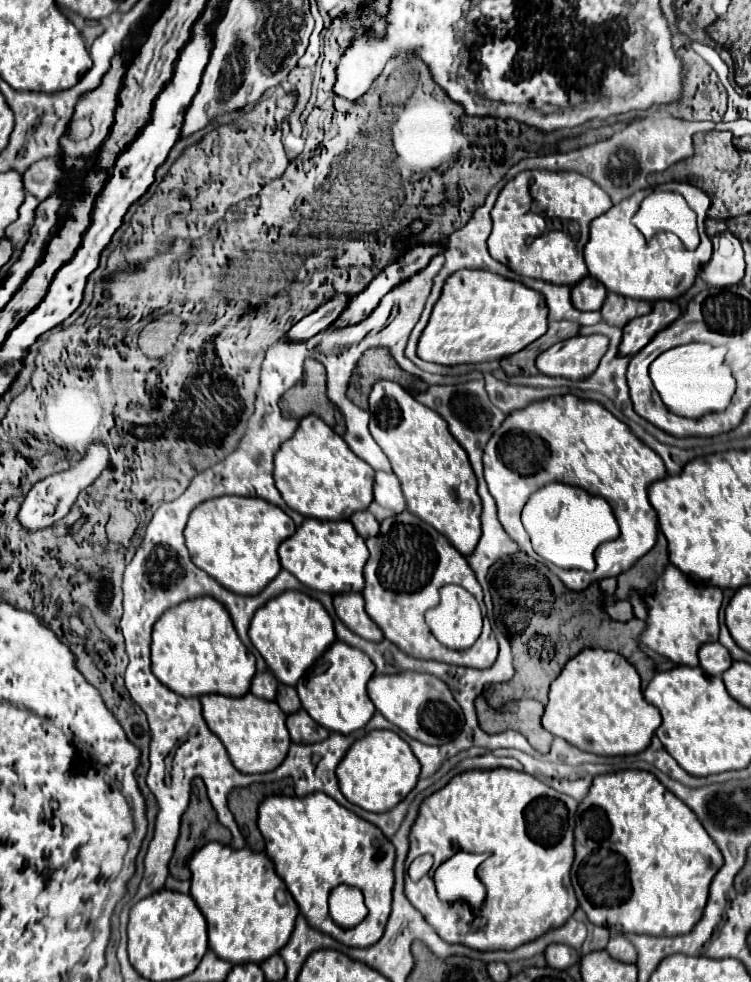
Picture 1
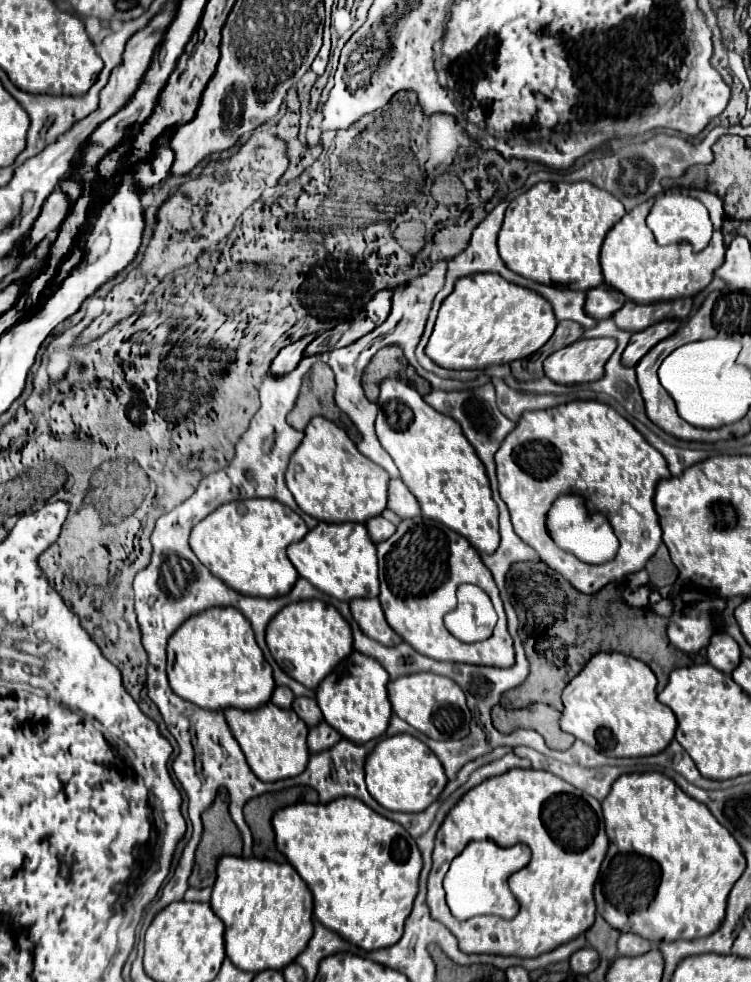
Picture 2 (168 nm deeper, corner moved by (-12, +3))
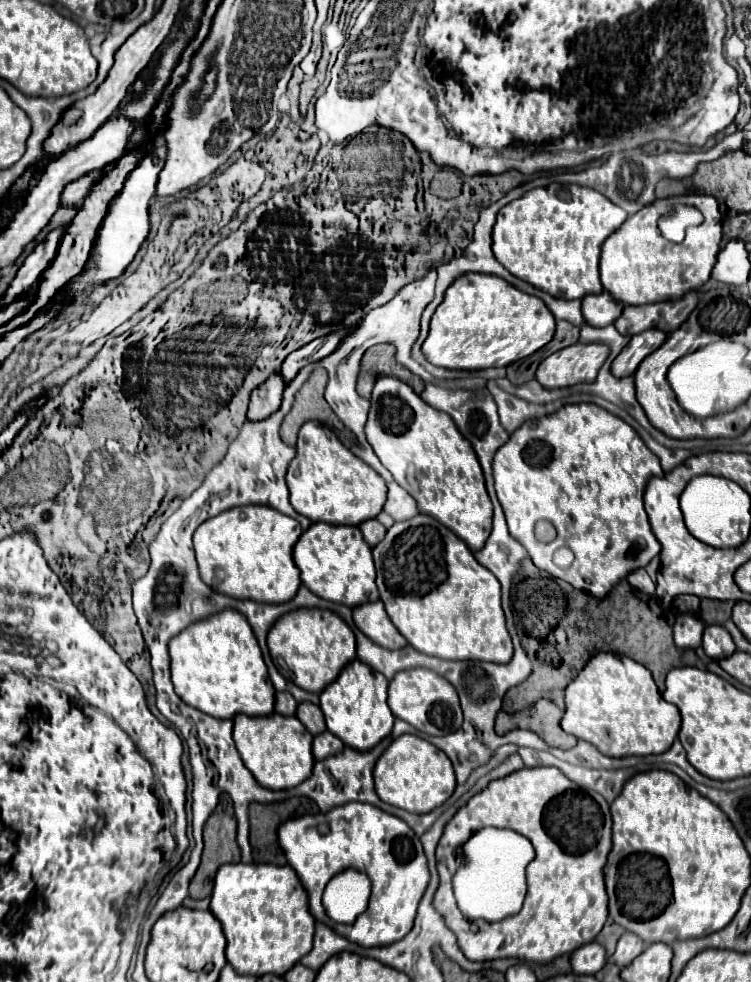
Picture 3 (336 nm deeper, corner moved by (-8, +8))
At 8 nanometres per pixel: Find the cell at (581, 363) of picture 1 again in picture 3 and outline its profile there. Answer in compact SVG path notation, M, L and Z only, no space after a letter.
M573 344L547 356L537 368L537 380L545 388L563 388L589 382L609 356L605 344Z

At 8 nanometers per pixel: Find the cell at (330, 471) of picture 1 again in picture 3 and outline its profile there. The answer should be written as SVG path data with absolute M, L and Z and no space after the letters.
M317 420L305 422L299 430L295 448L297 454L287 468L287 486L291 492L291 506L299 514L313 522L359 526L383 510L387 498L385 480L347 450L329 426L319 424Z

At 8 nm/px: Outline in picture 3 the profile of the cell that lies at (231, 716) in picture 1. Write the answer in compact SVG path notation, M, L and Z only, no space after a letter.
M277 712L269 716L237 716L233 718L233 738L241 760L265 788L293 788L311 774L315 762L311 754L313 736L305 730L297 716L281 716Z

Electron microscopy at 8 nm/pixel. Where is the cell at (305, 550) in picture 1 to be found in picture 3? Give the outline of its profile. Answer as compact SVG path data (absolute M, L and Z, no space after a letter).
M313 522L295 544L293 558L301 570L301 582L317 596L345 604L349 608L363 602L379 600L375 586L375 566L371 548L365 544L363 534L357 526L333 526L325 522Z

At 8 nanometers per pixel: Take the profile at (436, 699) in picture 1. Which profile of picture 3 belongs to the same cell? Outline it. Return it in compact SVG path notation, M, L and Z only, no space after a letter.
M413 668L397 672L395 678L389 682L389 708L391 712L415 726L417 730L429 734L429 736L445 736L461 728L463 724L463 712L459 706L459 696L455 686L439 676L433 670L427 668Z

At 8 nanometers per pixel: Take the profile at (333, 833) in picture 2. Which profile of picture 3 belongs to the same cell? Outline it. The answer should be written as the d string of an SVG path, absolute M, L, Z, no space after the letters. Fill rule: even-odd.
M347 802L347 804L341 804L337 808L331 808L325 814L303 814L303 816L295 816L295 818L281 822L277 828L277 838L279 838L281 850L285 852L289 866L297 872L301 884L305 886L305 890L309 894L309 908L311 908L311 914L317 922L329 924L329 928L333 928L337 934L345 936L347 940L351 940L359 946L367 946L367 948L393 944L393 942L401 940L411 930L413 918L417 912L417 904L419 904L419 900L427 888L427 882L429 882L429 870L427 870L427 858L423 854L419 836L401 818L387 814L387 812L383 812L371 804ZM349 868L359 870L359 872L369 876L371 898L369 898L367 910L363 914L359 914L353 924L339 924L325 914L321 896L323 896L327 882L335 874L349 870Z

